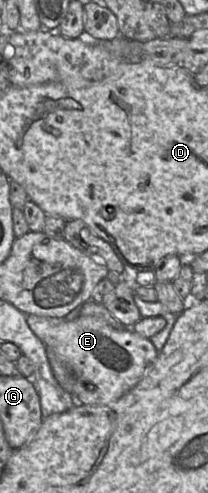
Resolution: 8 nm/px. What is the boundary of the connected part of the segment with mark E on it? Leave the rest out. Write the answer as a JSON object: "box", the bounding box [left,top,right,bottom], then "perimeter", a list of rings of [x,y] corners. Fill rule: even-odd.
{"box":[26,314,158,405],"perimeter":[[[30,314],[26,316],[26,321],[31,331],[44,345],[51,347],[83,382],[77,382],[78,393],[74,396],[79,404],[107,405],[118,400],[139,383],[158,355],[158,351],[149,338],[140,336],[132,328],[114,329],[106,321],[96,316],[78,316],[74,319],[64,319]],[[86,384],[94,385],[93,389],[88,389]]]}

